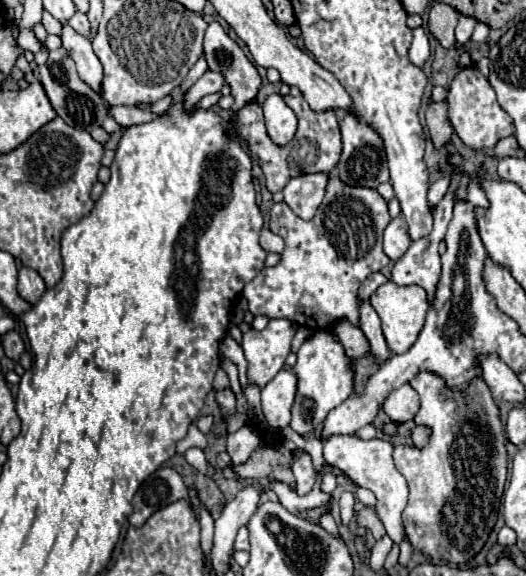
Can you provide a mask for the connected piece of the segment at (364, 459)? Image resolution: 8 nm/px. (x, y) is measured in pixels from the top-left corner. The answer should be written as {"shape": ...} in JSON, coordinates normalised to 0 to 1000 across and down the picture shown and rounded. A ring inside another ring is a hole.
{"shape":[[[629,755],[614,766],[614,793],[625,807],[648,814],[656,825],[663,825],[683,845],[694,845],[713,856],[717,863],[717,894],[728,905],[736,929],[762,943],[770,936],[770,915],[766,915],[766,884],[774,880],[774,856],[778,845],[770,839],[770,828],[755,818],[747,804],[747,766],[736,759],[709,759],[702,766],[679,759],[679,755]]]}

